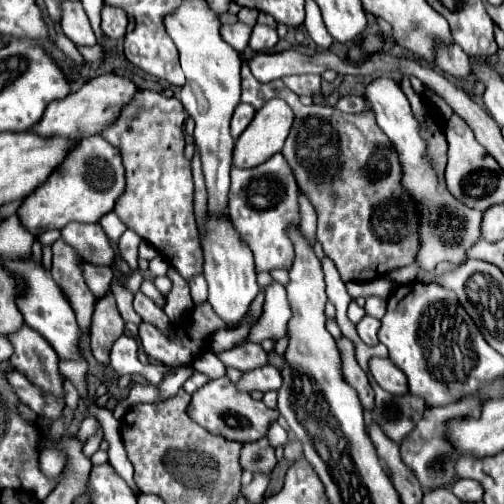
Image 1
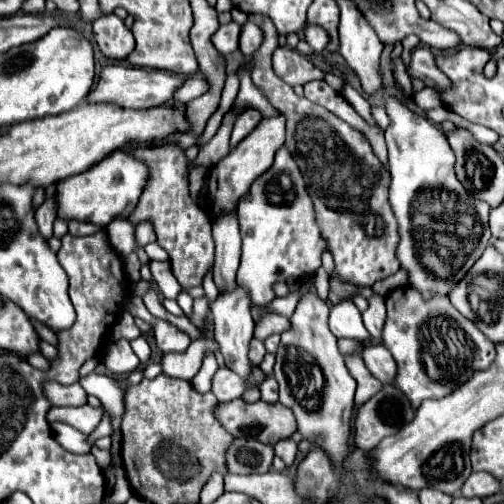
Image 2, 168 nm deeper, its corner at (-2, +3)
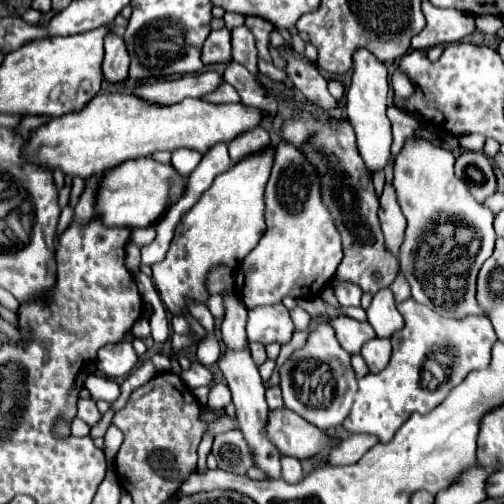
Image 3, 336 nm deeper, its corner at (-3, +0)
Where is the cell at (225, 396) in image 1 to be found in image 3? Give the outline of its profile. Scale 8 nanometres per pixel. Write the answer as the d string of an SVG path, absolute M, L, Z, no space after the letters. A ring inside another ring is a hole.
M288 408L272 410L268 414L266 438L278 446L280 454L294 458L310 458L320 450L326 450L328 436L322 434L316 426L300 418Z

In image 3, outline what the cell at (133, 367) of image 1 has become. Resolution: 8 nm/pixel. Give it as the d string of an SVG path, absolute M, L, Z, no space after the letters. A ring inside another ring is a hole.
M128 342L108 344L98 352L98 370L110 378L120 378L130 374L136 368L138 356Z

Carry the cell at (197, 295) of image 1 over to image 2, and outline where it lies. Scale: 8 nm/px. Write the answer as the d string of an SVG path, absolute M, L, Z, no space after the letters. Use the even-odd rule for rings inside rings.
M207 297L195 299L195 303L193 303L193 313L191 313L189 321L191 321L199 331L201 331L201 327L203 327L205 317L207 317L207 311L209 311L209 307L207 307Z

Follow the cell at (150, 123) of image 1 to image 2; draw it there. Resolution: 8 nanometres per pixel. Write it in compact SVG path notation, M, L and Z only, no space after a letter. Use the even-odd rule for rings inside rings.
M163 145L163 147L139 147L133 151L137 159L147 163L149 167L149 185L145 193L139 199L139 205L131 213L129 221L139 225L145 219L151 219L155 223L157 231L157 243L169 253L171 267L181 283L182 291L177 297L177 303L189 317L192 313L193 298L188 294L191 287L199 287L203 283L203 277L213 267L213 237L211 237L211 223L205 215L205 211L191 199L189 195L189 177L187 167L189 161L185 159L183 149L177 145Z

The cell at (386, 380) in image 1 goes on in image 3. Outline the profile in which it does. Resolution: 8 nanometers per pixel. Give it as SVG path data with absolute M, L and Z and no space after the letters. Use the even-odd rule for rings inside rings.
M372 338L370 342L366 342L362 346L362 358L366 360L370 372L380 372L388 366L388 358L390 358L390 340L382 340L382 338Z

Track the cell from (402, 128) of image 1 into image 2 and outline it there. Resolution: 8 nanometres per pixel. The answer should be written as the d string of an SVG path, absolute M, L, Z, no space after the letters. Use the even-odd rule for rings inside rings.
M391 97L387 101L387 113L391 117L391 125L385 131L385 141L389 149L389 169L391 169L391 185L389 185L389 203L399 221L399 245L397 259L401 269L407 271L409 285L421 293L423 299L433 299L435 295L449 295L451 287L465 277L465 273L475 265L475 261L483 255L491 231L489 231L489 207L487 203L469 195L469 191L455 177L455 153L447 143L445 131L433 125L427 117L415 115L401 99Z

